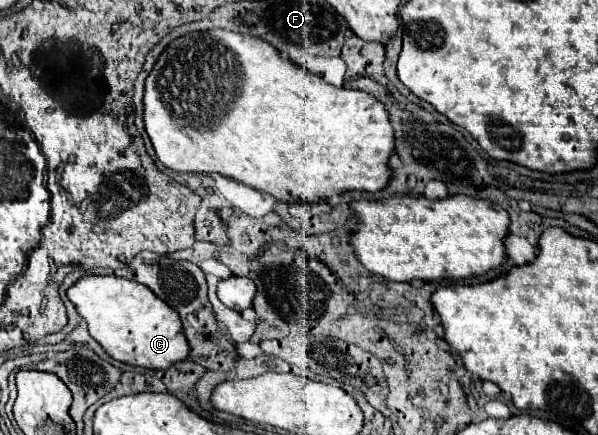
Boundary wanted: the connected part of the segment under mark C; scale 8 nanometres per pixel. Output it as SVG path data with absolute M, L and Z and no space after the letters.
M84 276L68 288L68 298L88 322L92 338L98 340L118 362L166 370L170 364L182 362L190 356L190 344L184 336L178 312L154 296L150 288L134 280L118 276Z

